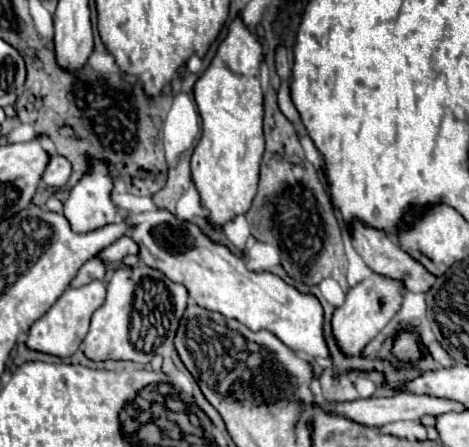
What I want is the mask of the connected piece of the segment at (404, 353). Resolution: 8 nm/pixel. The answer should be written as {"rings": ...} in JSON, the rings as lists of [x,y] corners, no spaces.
{"rings":[[[401,331],[395,339],[395,345],[393,345],[393,351],[395,355],[401,359],[401,361],[417,361],[421,357],[419,353],[419,347],[415,343],[415,335],[409,333],[409,331]]]}

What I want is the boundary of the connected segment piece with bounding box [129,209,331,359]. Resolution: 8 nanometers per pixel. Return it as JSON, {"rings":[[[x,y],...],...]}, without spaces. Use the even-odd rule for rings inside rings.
{"rings":[[[157,209],[129,217],[133,231],[129,237],[139,245],[145,265],[163,271],[171,281],[187,287],[189,297],[203,309],[237,319],[251,331],[267,329],[287,347],[305,351],[309,357],[331,359],[323,337],[323,307],[313,293],[301,293],[275,273],[249,271],[245,261],[227,245],[211,241],[195,223],[179,221],[173,213]]]}

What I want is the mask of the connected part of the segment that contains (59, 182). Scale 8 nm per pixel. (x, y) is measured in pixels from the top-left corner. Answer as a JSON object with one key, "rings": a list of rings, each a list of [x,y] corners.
{"rings":[[[53,153],[51,159],[49,159],[49,165],[47,165],[45,173],[43,173],[43,183],[49,185],[49,187],[59,189],[59,187],[67,185],[69,175],[71,175],[71,163],[65,157]]]}

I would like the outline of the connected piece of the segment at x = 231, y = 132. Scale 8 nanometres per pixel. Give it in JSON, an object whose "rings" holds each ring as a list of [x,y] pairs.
{"rings":[[[237,15],[229,29],[225,39],[219,43],[219,49],[211,61],[211,65],[205,69],[205,73],[195,81],[193,85],[193,97],[197,103],[197,111],[201,115],[201,139],[193,149],[191,155],[191,173],[193,181],[197,185],[197,191],[201,195],[201,203],[211,211],[209,221],[215,227],[221,227],[225,221],[233,219],[239,213],[247,213],[251,207],[251,201],[255,197],[255,185],[259,181],[259,165],[263,155],[263,91],[259,83],[259,67],[263,61],[263,47],[259,41],[259,35],[251,33],[249,27],[243,23],[241,15]]]}

